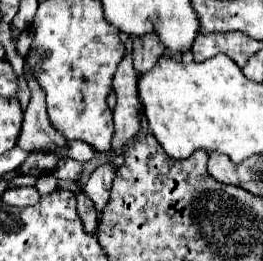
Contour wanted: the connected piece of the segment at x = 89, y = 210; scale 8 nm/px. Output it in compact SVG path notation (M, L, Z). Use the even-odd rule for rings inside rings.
M84 193L78 195L78 207L76 209L78 209L78 217L80 217L82 225L84 225L84 231L92 233L96 229L96 225L98 225L98 217L96 217L94 207L90 205L90 201L88 201L88 197Z

